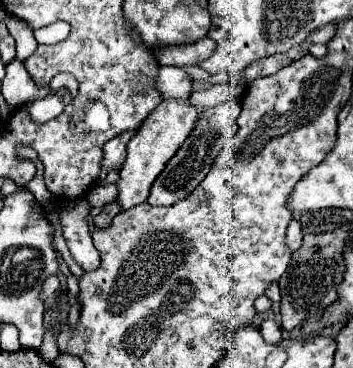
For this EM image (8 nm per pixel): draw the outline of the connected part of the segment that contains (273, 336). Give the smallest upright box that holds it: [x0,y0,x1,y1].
[260,319,282,341]

